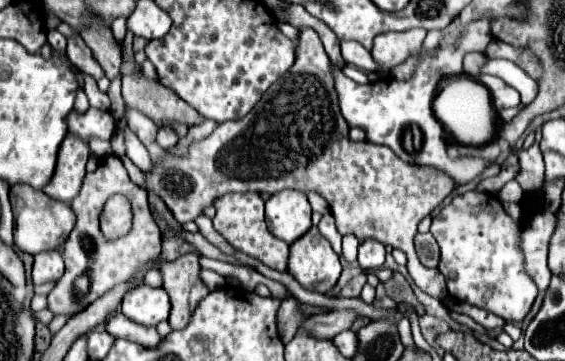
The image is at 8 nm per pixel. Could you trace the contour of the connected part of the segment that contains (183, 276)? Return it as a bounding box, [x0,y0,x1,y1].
[159,252,209,330]

